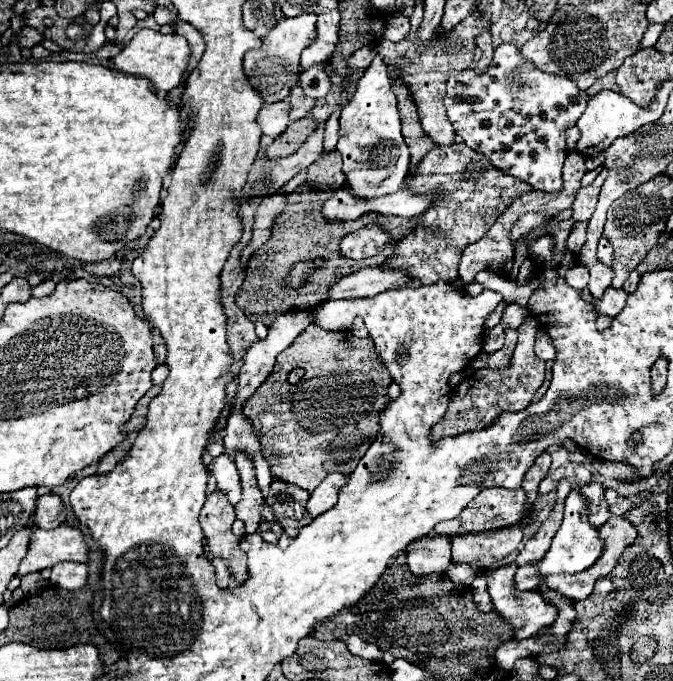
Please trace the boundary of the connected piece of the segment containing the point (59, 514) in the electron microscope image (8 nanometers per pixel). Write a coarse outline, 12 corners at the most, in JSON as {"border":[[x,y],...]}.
{"border":[[59,495],[37,499],[35,523],[55,529],[65,523],[65,509]]}

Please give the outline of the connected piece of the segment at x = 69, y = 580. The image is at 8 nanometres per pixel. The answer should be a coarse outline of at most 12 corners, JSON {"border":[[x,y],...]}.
{"border":[[57,563],[51,583],[61,589],[87,585],[89,567]]}

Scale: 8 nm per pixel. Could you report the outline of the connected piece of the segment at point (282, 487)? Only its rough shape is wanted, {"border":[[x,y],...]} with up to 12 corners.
{"border":[[273,479],[267,505],[295,537],[311,523],[305,489]]}

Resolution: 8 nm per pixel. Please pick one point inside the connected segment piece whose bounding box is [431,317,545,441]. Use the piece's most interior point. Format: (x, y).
(479, 399)

